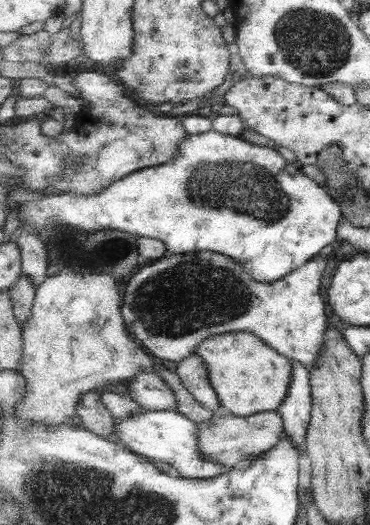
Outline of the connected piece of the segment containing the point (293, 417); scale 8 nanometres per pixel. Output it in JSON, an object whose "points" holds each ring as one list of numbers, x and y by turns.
{"points":[[293,360,293,382,285,404,278,409,285,419,286,434,301,448,307,444,311,426,314,394,312,386,312,371]]}

